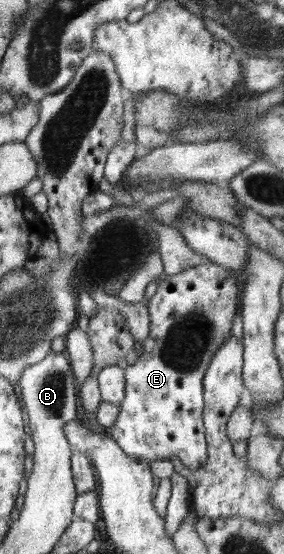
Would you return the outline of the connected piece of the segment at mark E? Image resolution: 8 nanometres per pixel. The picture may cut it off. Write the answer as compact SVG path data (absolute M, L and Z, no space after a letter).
M205 261L178 274L164 275L156 294L146 300L149 332L139 344L139 358L125 370L125 398L119 403L120 412L110 428L110 436L130 456L144 462L175 459L185 462L195 471L205 466L209 455L206 429L202 426L202 378L222 344L232 337L230 330L234 316L239 314L240 302L240 282L234 276L234 269L228 270L228 267Z

